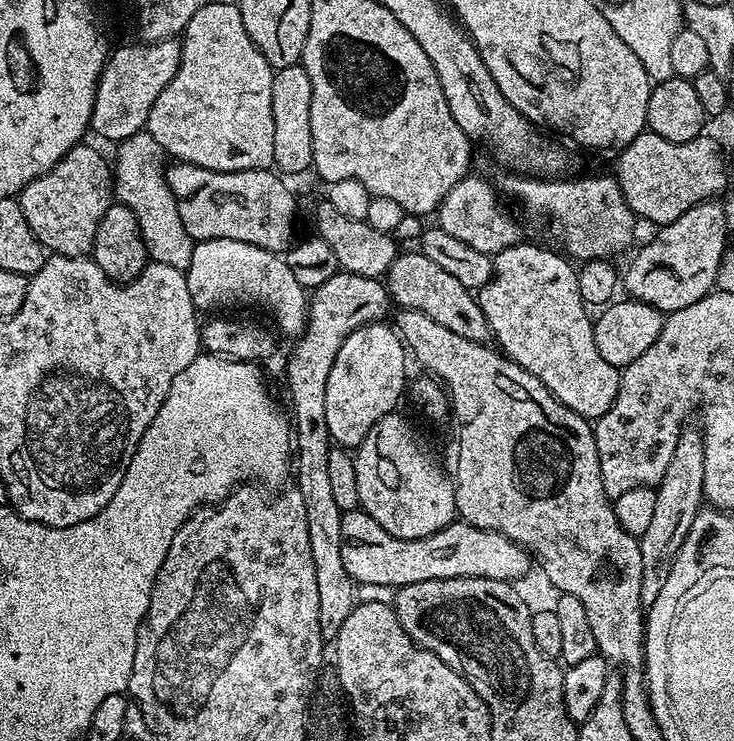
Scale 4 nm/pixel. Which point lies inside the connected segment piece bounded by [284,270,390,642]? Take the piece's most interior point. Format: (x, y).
(349, 301)

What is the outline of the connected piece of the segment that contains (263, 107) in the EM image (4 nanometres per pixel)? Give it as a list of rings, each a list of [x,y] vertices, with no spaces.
[[[210,2],[206,6],[202,6],[202,10],[198,10],[198,14],[194,14],[194,18],[190,18],[190,22],[184,27],[180,45],[180,65],[174,78],[170,78],[166,90],[162,90],[162,94],[158,94],[154,106],[150,106],[150,118],[146,125],[146,131],[154,138],[154,142],[158,142],[161,153],[167,154],[169,157],[172,155],[171,159],[176,162],[193,164],[215,172],[241,172],[251,168],[271,169],[274,165],[274,106],[270,106],[273,71],[264,55],[258,50],[258,46],[254,46],[254,42],[250,42],[250,34],[246,34],[246,26],[242,26],[242,14],[239,7],[235,3],[216,4],[216,2]]]

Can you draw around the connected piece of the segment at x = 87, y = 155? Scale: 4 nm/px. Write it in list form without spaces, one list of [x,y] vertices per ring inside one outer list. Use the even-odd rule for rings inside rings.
[[[81,142],[46,174],[26,185],[18,199],[34,238],[44,249],[57,256],[88,256],[94,246],[94,234],[98,234],[98,222],[114,203],[114,172],[98,149]]]

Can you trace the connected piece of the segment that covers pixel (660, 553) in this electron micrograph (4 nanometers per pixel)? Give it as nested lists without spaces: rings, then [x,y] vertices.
[[[685,426],[680,430],[680,437],[670,457],[670,466],[662,474],[659,484],[655,485],[654,511],[646,534],[638,537],[642,550],[642,602],[645,609],[654,606],[666,578],[670,578],[670,566],[686,542],[686,534],[694,526],[694,518],[700,513],[704,498],[704,434],[699,427]]]

